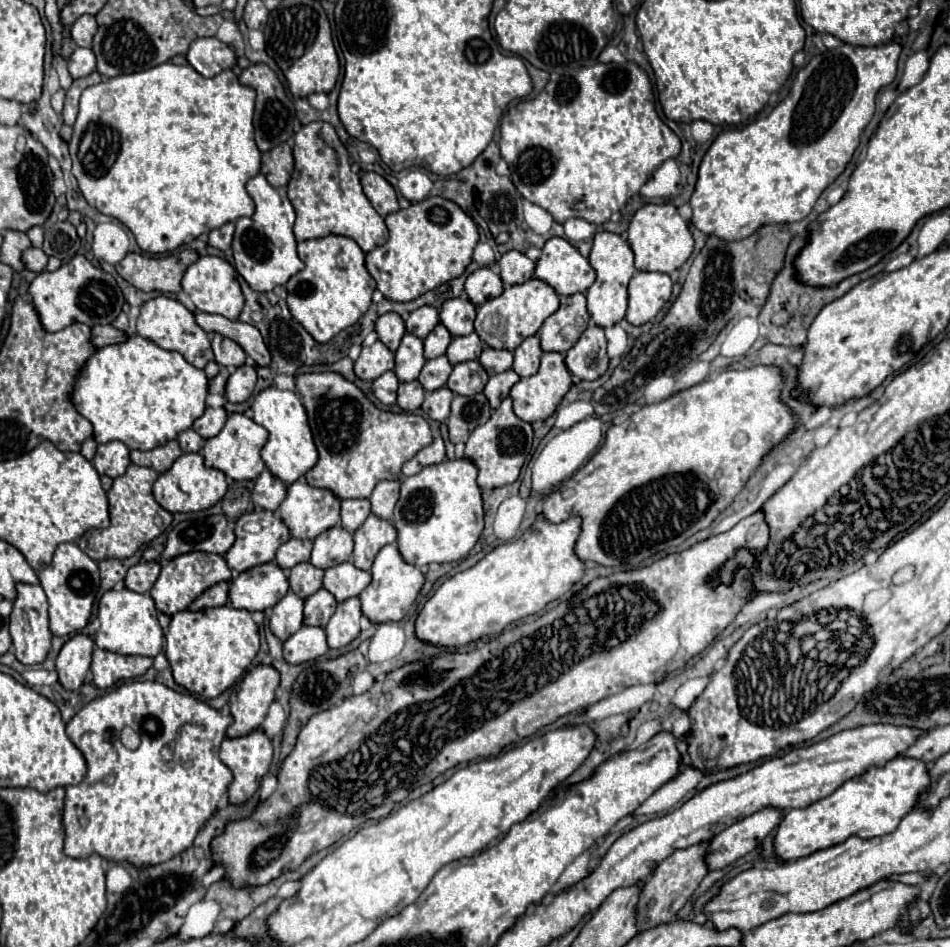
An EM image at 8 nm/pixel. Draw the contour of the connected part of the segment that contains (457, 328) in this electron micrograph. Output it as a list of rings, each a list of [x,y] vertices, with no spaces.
[[[451,298],[443,302],[439,320],[453,336],[467,336],[473,332],[475,306],[467,298]]]

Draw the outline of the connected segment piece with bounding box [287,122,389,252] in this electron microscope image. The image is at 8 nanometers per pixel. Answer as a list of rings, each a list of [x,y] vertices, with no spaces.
[[[311,122],[303,126],[295,134],[293,158],[295,158],[295,170],[287,190],[289,190],[289,200],[297,214],[293,226],[297,242],[339,234],[353,238],[363,248],[363,252],[371,252],[373,248],[387,242],[389,236],[387,226],[383,218],[375,212],[367,196],[363,194],[359,176],[351,172],[349,152],[341,144],[331,124]]]

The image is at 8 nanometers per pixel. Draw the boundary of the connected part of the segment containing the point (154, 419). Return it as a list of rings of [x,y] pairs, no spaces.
[[[135,334],[129,336],[123,344],[103,346],[95,350],[95,354],[87,360],[77,378],[71,400],[77,412],[93,424],[95,442],[105,444],[111,440],[119,440],[131,450],[153,450],[155,446],[163,446],[163,442],[171,442],[183,430],[191,428],[191,424],[205,410],[205,396],[207,378],[203,370],[191,366],[179,352],[163,350],[151,340],[145,340]]]

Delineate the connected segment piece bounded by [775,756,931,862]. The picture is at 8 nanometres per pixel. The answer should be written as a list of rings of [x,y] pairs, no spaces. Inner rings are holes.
[[[899,756],[883,768],[869,768],[863,776],[847,780],[831,796],[807,806],[789,810],[775,834],[775,854],[785,862],[797,860],[817,852],[819,848],[829,848],[845,842],[849,836],[873,838],[893,832],[899,822],[915,808],[919,794],[927,792],[931,786],[929,766],[923,760]]]

